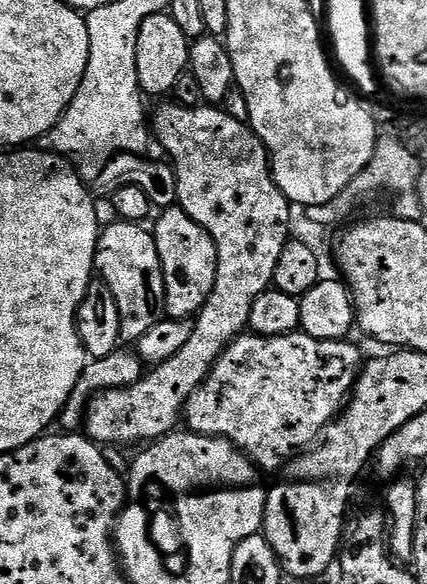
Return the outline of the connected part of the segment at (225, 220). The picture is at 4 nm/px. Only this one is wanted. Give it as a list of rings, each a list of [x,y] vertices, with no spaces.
[[[169,102],[152,116],[152,132],[167,152],[169,163],[173,165],[179,184],[177,207],[183,208],[195,222],[214,240],[218,251],[218,273],[214,290],[202,311],[193,321],[192,338],[168,362],[151,367],[141,380],[127,388],[113,388],[90,397],[86,405],[84,421],[85,435],[95,444],[138,444],[145,445],[169,436],[179,427],[184,416],[188,398],[202,387],[210,375],[210,369],[222,356],[222,351],[247,331],[252,314],[252,306],[260,294],[273,285],[276,262],[280,262],[280,250],[291,239],[289,230],[290,201],[279,193],[274,183],[274,173],[270,163],[270,153],[262,140],[250,127],[232,118],[218,106],[199,106],[186,108],[177,102]]]

